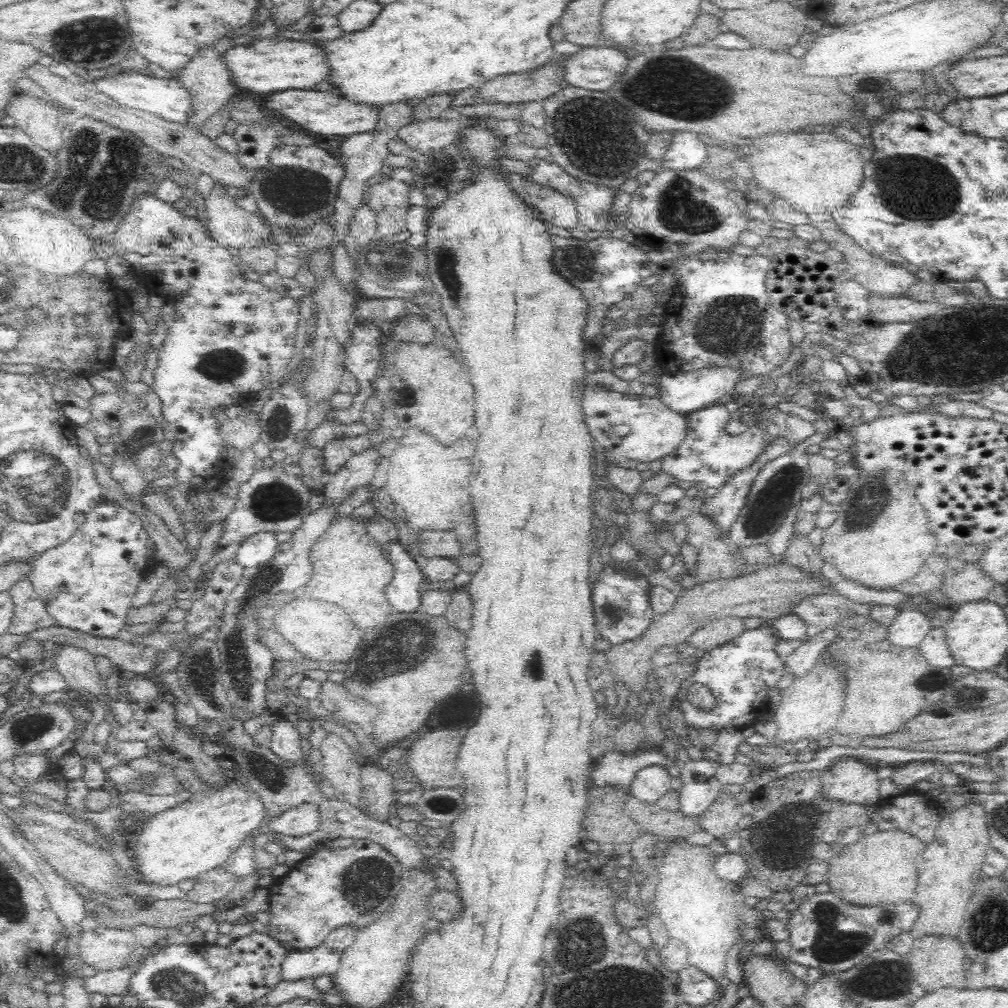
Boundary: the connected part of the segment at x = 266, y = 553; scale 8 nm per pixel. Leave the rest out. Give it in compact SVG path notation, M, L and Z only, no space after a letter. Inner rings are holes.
M269 532L254 534L241 542L233 559L243 569L259 568L268 564L269 560L275 555L278 545L274 534Z

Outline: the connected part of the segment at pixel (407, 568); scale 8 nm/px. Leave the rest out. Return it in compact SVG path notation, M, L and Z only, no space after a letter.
M398 540L377 543L382 556L393 566L393 580L386 585L386 598L400 613L413 613L421 603L423 576Z

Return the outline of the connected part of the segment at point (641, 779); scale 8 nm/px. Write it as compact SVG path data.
M650 765L642 768L632 781L630 795L655 808L658 800L672 789L672 778L665 766Z

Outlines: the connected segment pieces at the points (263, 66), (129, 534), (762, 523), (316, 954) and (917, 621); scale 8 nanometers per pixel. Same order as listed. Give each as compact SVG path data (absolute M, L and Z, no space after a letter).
M271 36L256 39L248 45L228 48L219 54L219 61L228 71L229 80L238 91L260 98L268 92L280 92L288 89L310 89L324 76L325 66L320 64L321 52L302 40L289 40Z
M105 507L90 512L88 517L89 521L79 524L67 541L31 559L26 575L58 627L94 638L114 639L118 632L124 630L126 616L131 609L131 598L153 564L154 548L141 520L130 511Z
M804 447L794 448L794 450L766 461L759 468L751 480L744 508L726 534L731 546L748 547L765 544L769 537L784 524L783 520L786 520L788 512L794 510L792 506L801 504L801 490L810 484L811 476L808 472L807 458L808 450Z
M320 944L305 951L289 951L284 955L280 963L279 977L282 982L302 982L302 980L315 980L320 976L329 977L336 972L340 956L330 952L324 945Z
M910 608L908 611L899 611L892 624L886 628L886 639L894 648L908 650L917 648L931 629L926 614Z

